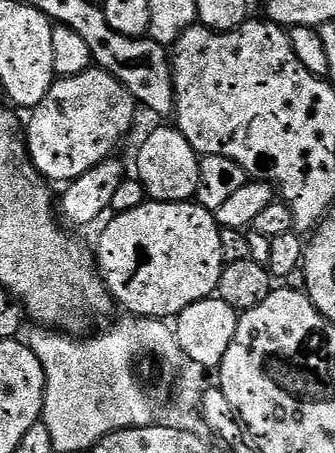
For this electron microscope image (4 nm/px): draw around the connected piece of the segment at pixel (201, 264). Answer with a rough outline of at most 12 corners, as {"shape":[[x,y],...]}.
{"shape":[[192,201],[115,214],[94,256],[119,308],[215,294],[221,227]]}

